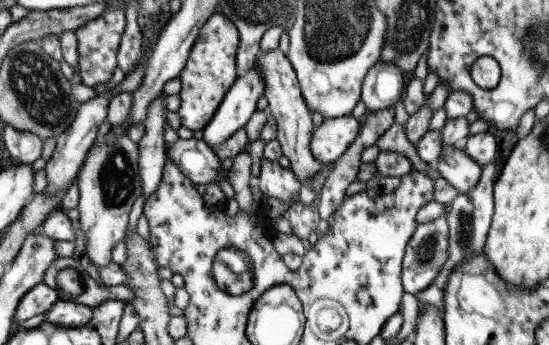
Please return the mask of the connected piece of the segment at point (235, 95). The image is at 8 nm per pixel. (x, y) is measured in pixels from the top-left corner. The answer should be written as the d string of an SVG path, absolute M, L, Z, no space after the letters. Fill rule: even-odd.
M255 64L243 76L237 77L217 106L212 120L201 130L202 142L209 148L219 148L233 132L244 127L256 110L263 86L263 79Z

